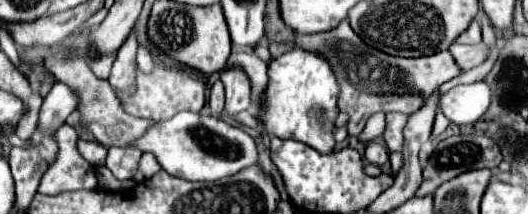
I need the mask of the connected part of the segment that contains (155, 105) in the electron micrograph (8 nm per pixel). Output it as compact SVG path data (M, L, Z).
M154 63L154 69L150 73L144 73L136 65L136 89L132 93L116 93L116 97L122 103L122 109L134 117L152 119L152 121L164 121L174 117L180 111L192 111L198 113L206 105L206 93L208 85L204 79L184 71L184 69L166 69L160 63Z

